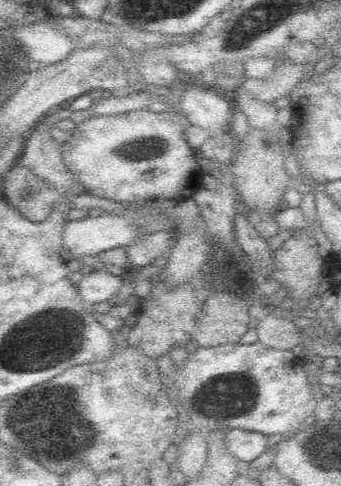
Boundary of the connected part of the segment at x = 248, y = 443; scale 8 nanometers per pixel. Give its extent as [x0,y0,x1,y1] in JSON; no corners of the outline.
[225,428,267,462]

